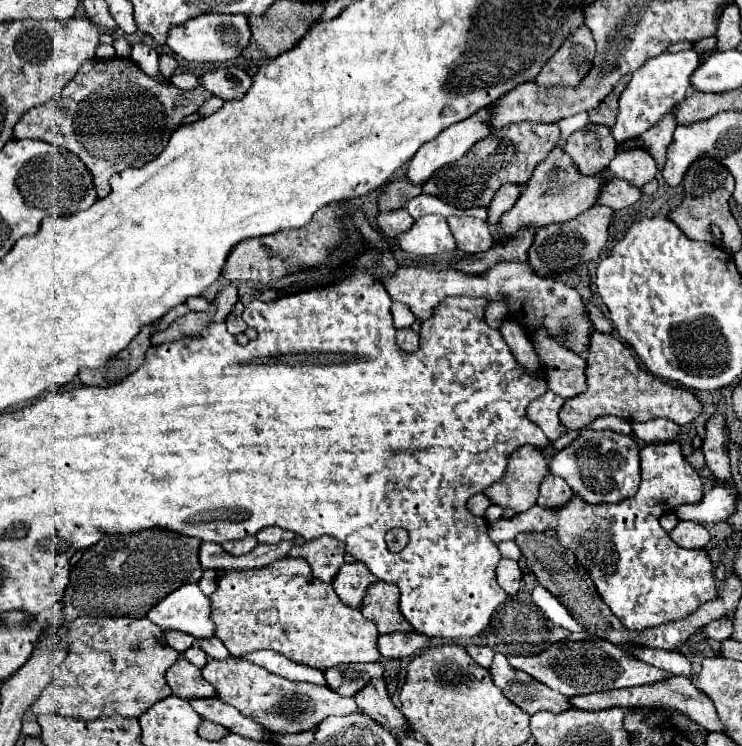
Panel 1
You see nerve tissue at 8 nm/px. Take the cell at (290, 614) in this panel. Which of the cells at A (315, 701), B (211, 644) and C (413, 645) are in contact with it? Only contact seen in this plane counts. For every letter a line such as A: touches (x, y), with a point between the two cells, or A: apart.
A: touches (236, 656)
B: touches (223, 644)
C: touches (378, 648)

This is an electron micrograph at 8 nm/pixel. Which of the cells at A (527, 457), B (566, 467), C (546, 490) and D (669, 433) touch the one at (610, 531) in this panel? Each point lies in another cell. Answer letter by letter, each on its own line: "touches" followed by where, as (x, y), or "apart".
A: touches (526, 510)
B: touches (624, 498)
C: touches (554, 506)
D: touches (658, 442)

